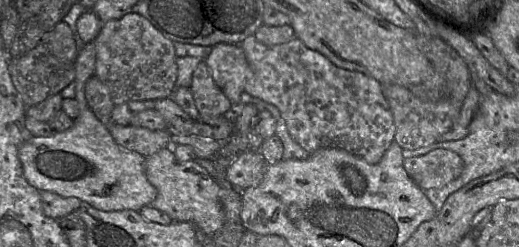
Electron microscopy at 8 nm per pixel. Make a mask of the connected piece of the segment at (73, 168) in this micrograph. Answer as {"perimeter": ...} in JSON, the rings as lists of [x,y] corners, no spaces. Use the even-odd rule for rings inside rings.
{"perimeter":[[[95,40],[84,44],[82,49],[80,49],[79,55],[76,60],[76,79],[75,79],[76,80],[76,98],[75,99],[79,103],[80,115],[78,116],[78,118],[74,120],[74,124],[70,129],[63,131],[63,132],[53,132],[52,135],[48,137],[31,137],[28,141],[26,141],[21,146],[19,150],[19,158],[22,163],[25,178],[32,186],[37,188],[39,191],[49,191],[49,192],[56,193],[63,197],[77,197],[81,199],[82,201],[86,202],[88,205],[91,205],[95,208],[98,208],[104,211],[121,211],[121,210],[152,211],[152,210],[155,210],[156,208],[163,208],[164,202],[166,200],[166,189],[157,175],[157,171],[155,167],[155,159],[121,147],[113,138],[108,127],[99,120],[99,118],[95,115],[95,113],[89,107],[86,97],[85,97],[84,86],[85,86],[85,83],[93,76],[96,76]]]}

